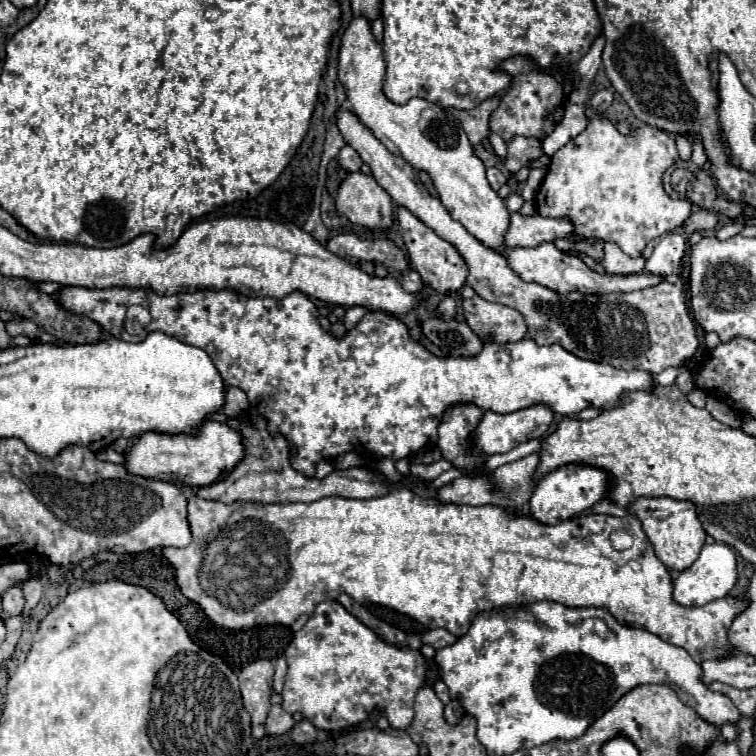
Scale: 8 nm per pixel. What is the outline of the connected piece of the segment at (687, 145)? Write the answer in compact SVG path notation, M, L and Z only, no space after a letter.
M675 134L675 142L677 142L677 150L679 150L679 156L683 160L689 160L691 158L691 142L685 134Z

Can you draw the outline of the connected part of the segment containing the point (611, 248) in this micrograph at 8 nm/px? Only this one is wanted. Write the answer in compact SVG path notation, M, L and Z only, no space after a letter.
M603 242L603 260L599 262L607 274L627 276L627 274L639 274L643 272L643 258L631 258L627 256L617 244Z

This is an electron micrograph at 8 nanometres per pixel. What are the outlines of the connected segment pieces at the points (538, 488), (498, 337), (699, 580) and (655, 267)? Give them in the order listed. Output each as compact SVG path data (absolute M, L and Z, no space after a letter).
M569 464L569 466L553 470L551 474L547 474L545 478L541 478L535 484L531 500L529 500L529 510L531 510L533 518L539 520L541 524L559 524L559 522L569 520L569 518L577 516L579 512L591 508L599 500L603 500L607 486L609 486L609 476L605 472L601 472L599 468Z
M481 296L463 300L463 314L467 326L481 338L481 342L517 342L527 334L525 318L509 306L487 302Z
M705 544L699 558L691 564L691 568L683 570L675 580L673 580L673 600L679 606L703 606L711 600L725 598L733 584L737 580L737 568L735 568L735 552L727 544Z
M667 234L655 246L653 254L645 262L645 270L661 276L677 274L681 268L683 256L685 256L685 238L681 234Z

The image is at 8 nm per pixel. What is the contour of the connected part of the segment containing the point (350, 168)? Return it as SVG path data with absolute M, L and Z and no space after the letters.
M343 146L343 148L341 148L337 162L339 162L339 166L341 166L343 170L347 170L347 172L357 172L357 170L361 168L361 164L363 164L361 158L359 158L359 154L357 154L351 146Z

